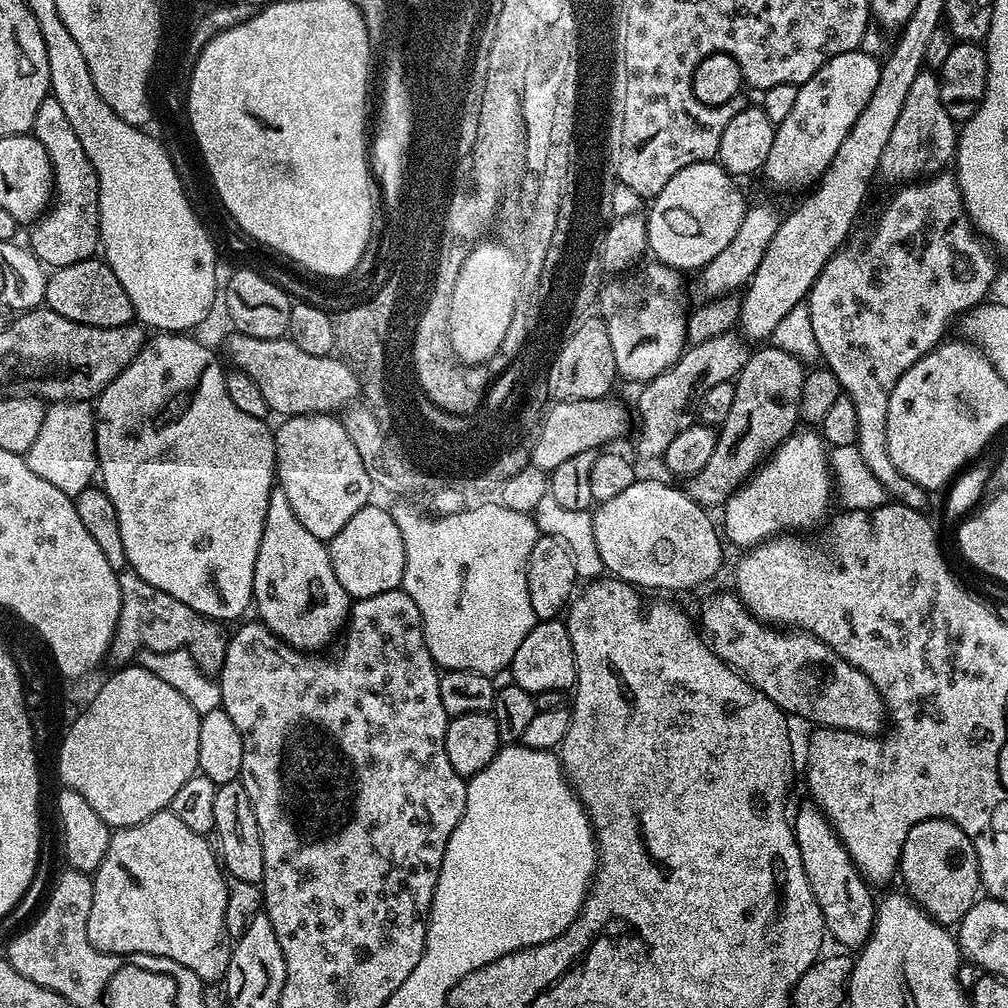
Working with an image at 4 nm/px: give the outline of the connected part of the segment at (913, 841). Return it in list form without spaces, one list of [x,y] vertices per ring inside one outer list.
[[[942,818],[918,822],[918,826],[914,826],[910,834],[906,834],[898,876],[899,879],[904,879],[903,887],[913,902],[927,916],[933,916],[945,926],[957,925],[965,916],[966,910],[976,904],[982,892],[974,842],[957,824]]]

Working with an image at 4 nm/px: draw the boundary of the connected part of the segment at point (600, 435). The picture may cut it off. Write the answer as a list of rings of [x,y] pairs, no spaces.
[[[605,398],[602,400],[560,400],[559,402],[553,403],[551,407],[547,409],[544,424],[541,426],[541,433],[538,434],[538,440],[536,445],[533,448],[531,463],[537,464],[539,468],[543,468],[545,470],[551,470],[557,468],[558,466],[562,466],[562,462],[566,462],[566,458],[574,458],[574,454],[582,454],[583,452],[590,452],[596,449],[599,449],[601,446],[599,444],[604,444],[607,440],[616,440],[620,435],[623,434],[624,431],[628,428],[628,416],[630,420],[630,412],[623,408],[622,405],[619,404],[618,401],[612,400],[613,398]]]

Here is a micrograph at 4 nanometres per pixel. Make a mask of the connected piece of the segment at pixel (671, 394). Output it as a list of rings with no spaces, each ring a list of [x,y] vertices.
[[[735,331],[718,334],[718,338],[710,338],[710,342],[685,347],[673,368],[667,368],[641,387],[644,389],[636,400],[636,412],[634,408],[635,419],[637,416],[641,424],[640,433],[636,436],[637,450],[644,456],[663,457],[666,446],[670,446],[670,442],[674,442],[674,438],[694,422],[690,409],[700,396],[710,390],[710,386],[718,386],[718,382],[735,381],[742,366],[746,366],[749,355],[749,345],[743,335]]]

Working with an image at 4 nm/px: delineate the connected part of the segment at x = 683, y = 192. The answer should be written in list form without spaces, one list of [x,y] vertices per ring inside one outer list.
[[[703,160],[678,170],[678,174],[674,174],[674,178],[670,178],[666,186],[662,186],[662,190],[651,201],[652,209],[646,212],[651,255],[656,255],[653,257],[659,263],[681,270],[699,270],[718,258],[718,254],[722,254],[722,250],[730,246],[734,234],[738,234],[740,223],[744,221],[746,203],[744,204],[744,196],[736,184],[739,183],[719,162]]]

